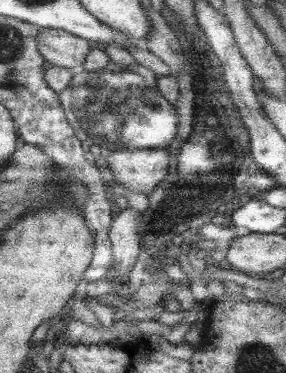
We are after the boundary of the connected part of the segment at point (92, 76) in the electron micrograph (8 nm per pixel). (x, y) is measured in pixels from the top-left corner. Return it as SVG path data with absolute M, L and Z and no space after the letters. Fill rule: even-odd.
M111 63L99 71L82 69L75 72L67 88L58 95L67 122L82 142L84 152L89 151L92 145L100 146L105 152L111 150L120 153L123 150L137 148L165 149L172 143L178 131L179 121L171 103L167 102L155 87L156 79L152 76L151 70L144 70L143 65L119 68L119 65Z

